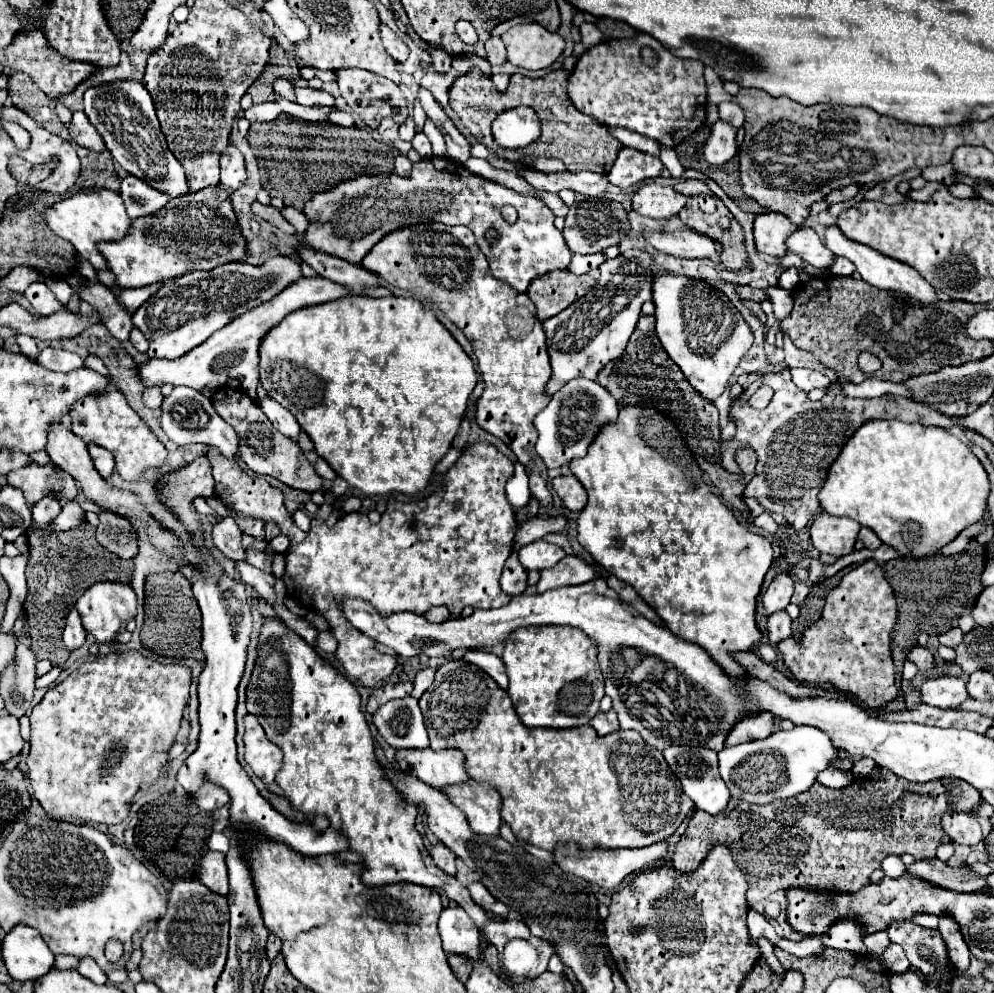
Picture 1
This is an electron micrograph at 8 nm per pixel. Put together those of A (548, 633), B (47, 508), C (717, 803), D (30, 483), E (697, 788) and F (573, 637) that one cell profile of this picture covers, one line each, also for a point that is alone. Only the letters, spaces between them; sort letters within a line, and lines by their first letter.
A F
B
C E
D

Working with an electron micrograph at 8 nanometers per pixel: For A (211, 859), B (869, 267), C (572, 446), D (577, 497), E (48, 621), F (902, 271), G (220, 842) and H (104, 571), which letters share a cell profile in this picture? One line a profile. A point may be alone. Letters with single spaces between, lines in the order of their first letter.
A
B F
C
D
E H
G

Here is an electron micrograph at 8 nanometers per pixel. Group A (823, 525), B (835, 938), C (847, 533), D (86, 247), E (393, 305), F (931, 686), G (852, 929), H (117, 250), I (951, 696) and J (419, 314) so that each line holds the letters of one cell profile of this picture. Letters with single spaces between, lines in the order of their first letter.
A C
B G
D
E J
F I
H

